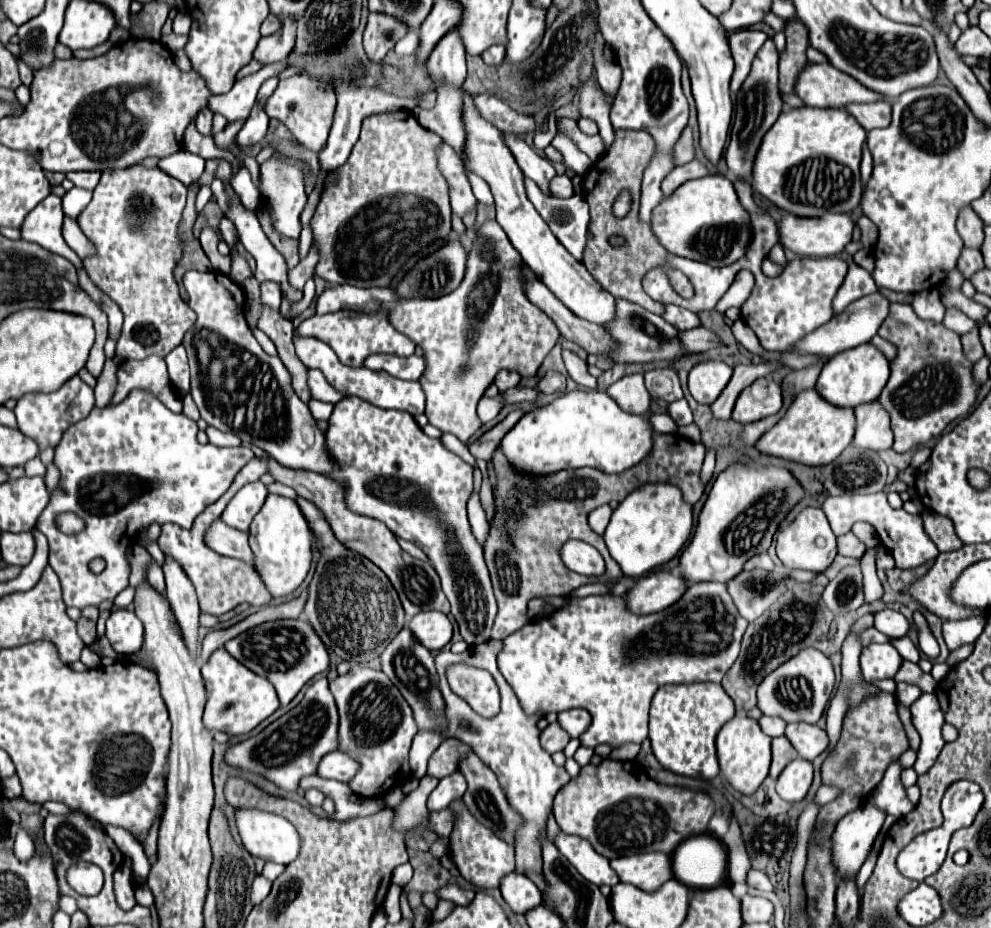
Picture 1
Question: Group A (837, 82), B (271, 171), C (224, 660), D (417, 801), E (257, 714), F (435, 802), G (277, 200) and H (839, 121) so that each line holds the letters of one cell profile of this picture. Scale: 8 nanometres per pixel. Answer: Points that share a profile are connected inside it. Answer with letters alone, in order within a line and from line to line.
A
B G
C E
D
F
H

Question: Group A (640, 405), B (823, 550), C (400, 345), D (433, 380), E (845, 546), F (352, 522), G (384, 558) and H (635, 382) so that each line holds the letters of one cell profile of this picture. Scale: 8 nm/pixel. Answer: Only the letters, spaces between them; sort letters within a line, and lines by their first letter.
A H
B
C
D
E
F G

